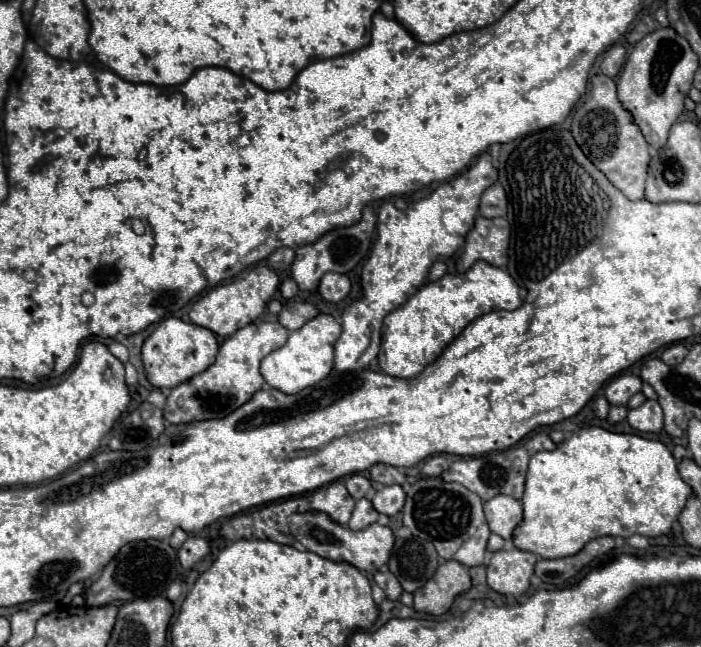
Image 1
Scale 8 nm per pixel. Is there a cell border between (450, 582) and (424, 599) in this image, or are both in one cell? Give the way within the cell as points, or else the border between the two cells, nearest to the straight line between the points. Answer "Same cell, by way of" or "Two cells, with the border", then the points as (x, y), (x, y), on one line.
Same cell, by way of (445, 598)

